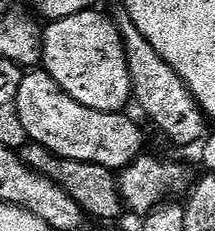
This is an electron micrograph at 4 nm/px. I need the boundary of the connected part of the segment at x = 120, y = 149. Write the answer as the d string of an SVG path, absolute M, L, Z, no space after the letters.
M34 68L23 73L16 108L27 139L48 148L48 152L61 158L100 164L120 172L144 153L142 130L132 119L125 118L125 113L100 112L72 100L72 96L61 90L45 69Z

